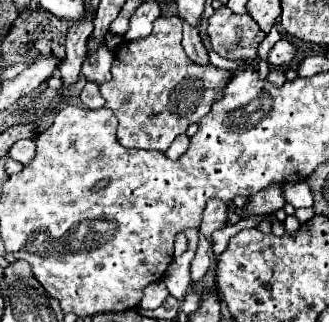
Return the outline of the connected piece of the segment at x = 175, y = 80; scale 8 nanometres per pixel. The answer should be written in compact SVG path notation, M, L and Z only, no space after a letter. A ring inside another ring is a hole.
M161 16L155 20L153 32L147 38L123 42L117 48L111 68L113 78L107 84L99 84L99 90L105 98L105 108L113 110L119 120L119 144L165 152L179 134L185 134L189 124L199 122L203 114L211 110L213 102L223 96L223 88L235 72L257 68L257 64L259 56L243 60L235 70L215 68L213 64L195 64L183 52L179 16Z

